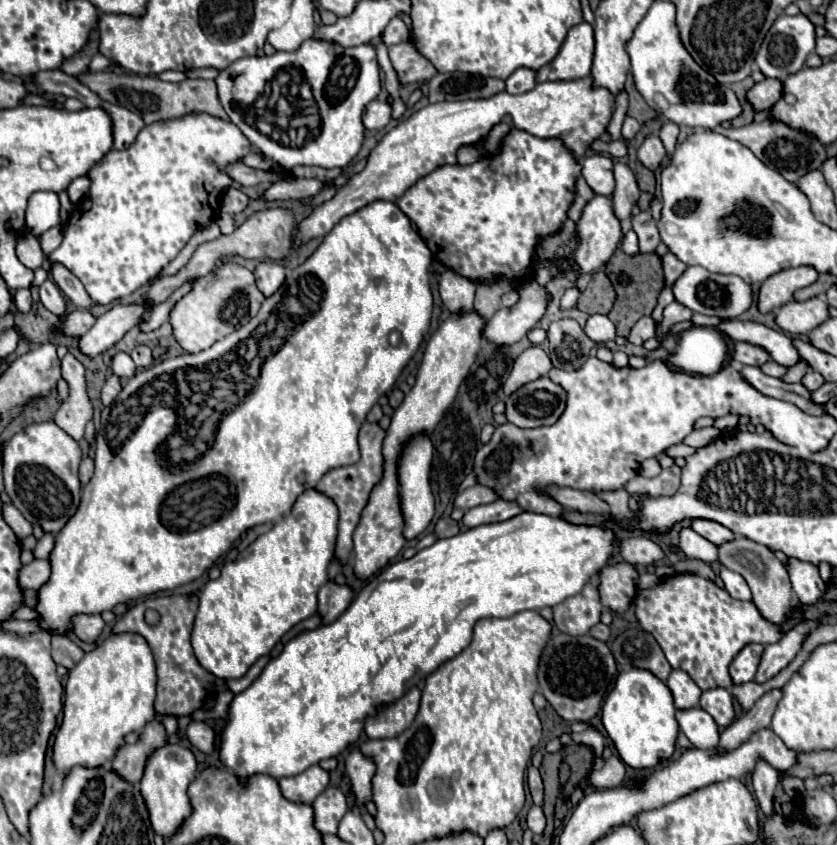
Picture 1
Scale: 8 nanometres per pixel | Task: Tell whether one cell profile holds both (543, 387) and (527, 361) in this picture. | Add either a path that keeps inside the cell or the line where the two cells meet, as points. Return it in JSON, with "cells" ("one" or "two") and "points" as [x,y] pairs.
{"cells":"two","points":[[505,397],[511,396],[512,392],[516,392],[524,384],[538,380],[542,376],[547,376]]}

